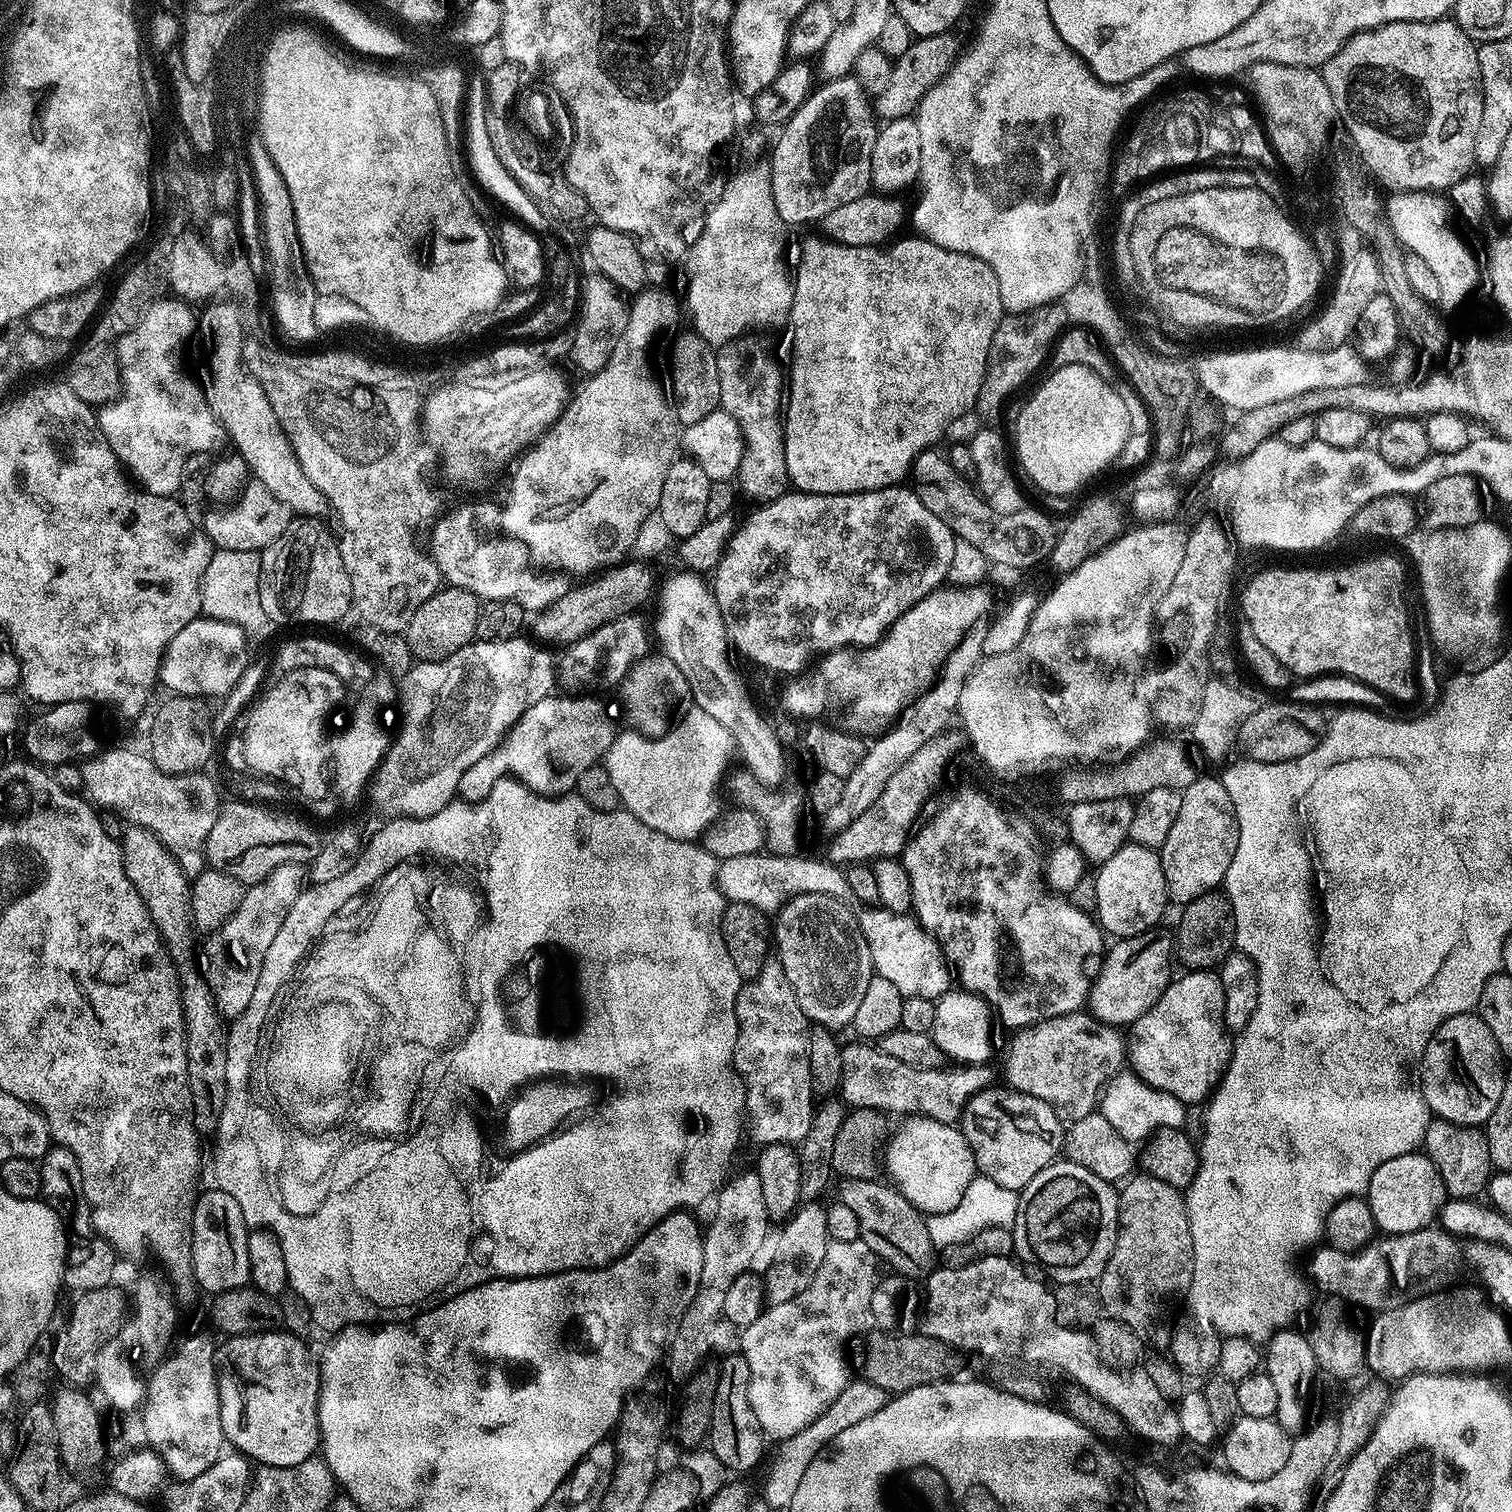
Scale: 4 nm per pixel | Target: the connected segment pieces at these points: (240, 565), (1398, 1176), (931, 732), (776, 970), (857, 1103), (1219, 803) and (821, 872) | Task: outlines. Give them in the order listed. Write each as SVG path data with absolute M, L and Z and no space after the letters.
M217 549L203 576L200 592L201 613L211 620L238 625L249 641L262 642L276 630L262 607L260 596L261 553Z
M1417 1150L1382 1162L1370 1178L1366 1199L1377 1229L1397 1236L1429 1227L1439 1217L1446 1203L1446 1193L1434 1162L1423 1151Z
M986 618L974 622L974 626L963 636L962 642L947 656L947 661L935 684L910 705L901 716L897 717L895 724L877 737L874 744L872 742L869 745L865 755L860 758L852 773L845 779L843 796L838 806L835 807L835 815L842 814L844 821L851 822L860 814L864 814L880 798L886 784L900 769L900 766L926 742L935 736L943 735L948 730L946 728L951 720L954 720L960 704L962 686L968 680L968 675L983 659L984 640L990 623L991 621Z
M769 955L768 961L753 980L741 987L736 999L736 1018L738 1020L738 1042L734 1046L734 1066L736 1075L744 1080L744 1112L746 1113L746 1132L752 1135L756 1146L765 1144L799 1145L806 1138L806 1130L812 1125L814 1093L810 1078L810 1058L808 1057L808 1033L810 1021L805 1016L798 998L786 978L779 955Z
M856 1042L841 1047L842 1078L838 1089L838 1096L845 1105L852 1108L877 1108L885 1114L904 1112L903 1114L919 1114L929 1116L943 1124L956 1124L964 1107L970 1102L974 1094L993 1083L991 1067L988 1066L952 1066L936 1069L920 1069L900 1062L883 1051L880 1046L872 1042Z
M1198 778L1190 788L1182 792L1182 802L1178 806L1178 818L1174 818L1174 826L1170 826L1170 834L1166 834L1166 842L1158 849L1162 862L1162 874L1166 878L1168 899L1173 905L1183 906L1194 902L1194 898L1202 898L1202 894L1215 892L1226 878L1226 870L1230 870L1230 862L1234 858L1234 850L1238 850L1238 830L1234 806L1230 802L1230 794L1226 794L1223 779L1204 780Z
M757 854L742 858L726 858L719 861L716 870L716 884L725 901L737 904L746 902L766 914L779 913L784 905L802 894L826 894L845 902L853 899L852 888L845 869L827 859L811 860L805 854L795 856L774 856Z

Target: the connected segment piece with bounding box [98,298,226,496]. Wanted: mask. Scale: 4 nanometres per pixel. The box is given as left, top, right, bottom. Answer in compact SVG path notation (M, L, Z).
M161 298L149 306L146 314L136 323L135 329L121 336L114 345L116 360L120 364L121 393L115 400L99 409L98 419L110 450L120 459L121 465L138 481L146 492L159 496L176 496L184 480L184 467L191 456L199 452L212 452L226 444L224 425L212 410L205 389L188 377L184 369L184 347L188 339L198 332L198 316L192 313L187 303L179 298Z

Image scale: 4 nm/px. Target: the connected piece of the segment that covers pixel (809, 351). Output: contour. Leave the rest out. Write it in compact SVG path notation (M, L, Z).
M911 234L905 240L897 239L887 246L846 246L835 244L833 240L821 238L819 235L812 236L800 248L800 265L794 268L794 283L792 286L792 310L790 313L790 324L792 328L792 372L790 368L790 391L786 396L786 411L784 414L784 453L786 454L786 470L791 487L798 492L813 492L814 494L842 494L843 492L877 492L879 488L895 488L903 485L909 479L912 464L918 458L918 454L929 451L944 436L944 431L952 424L955 416L964 416L971 413L976 407L976 399L980 393L980 387L986 374L988 365L988 354L990 342L994 338L994 330L998 330L1000 321L1006 315L1006 309L1000 297L998 278L994 270L982 258L974 258L970 254L962 254L954 250L946 250L934 242L924 239L919 234Z

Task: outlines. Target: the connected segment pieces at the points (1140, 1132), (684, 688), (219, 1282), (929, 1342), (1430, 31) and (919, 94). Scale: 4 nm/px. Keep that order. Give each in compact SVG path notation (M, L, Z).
M1121 1070L1111 1076L1098 1097L1098 1111L1129 1142L1143 1142L1159 1128L1183 1129L1186 1105L1174 1094L1166 1094L1150 1086L1131 1070Z
M647 654L637 660L623 681L624 708L628 711L628 720L633 729L641 736L657 738L665 736L674 721L685 711L692 700L692 691L686 682L686 674L674 666L670 657L663 654Z
M215 1186L209 1192L201 1191L192 1208L192 1265L196 1283L208 1294L245 1287L251 1281L248 1257L250 1225L242 1218L238 1202Z
M869 1331L863 1341L863 1379L874 1382L876 1386L882 1386L890 1394L899 1394L914 1390L918 1386L938 1384L949 1379L955 1373L952 1371L956 1368L957 1353L949 1344L943 1344L938 1338L913 1332L896 1336L895 1331Z
M1455 19L1442 20L1403 20L1393 24L1383 24L1381 28L1371 28L1352 36L1338 50L1338 54L1331 56L1322 65L1322 73L1326 86L1329 87L1330 97L1336 107L1339 123L1344 123L1343 131L1346 133L1351 147L1356 148L1359 163L1380 184L1385 184L1392 192L1413 192L1423 190L1448 190L1453 184L1464 179L1473 171L1476 159L1474 158L1474 138L1478 138L1478 125L1482 123L1482 70L1478 66L1478 44L1468 36L1456 23Z
M951 31L937 36L921 36L913 39L910 50L906 54L895 57L892 70L892 84L875 97L874 112L881 121L897 120L903 116L912 116L916 112L928 89L947 75L952 61L958 55L956 40Z

